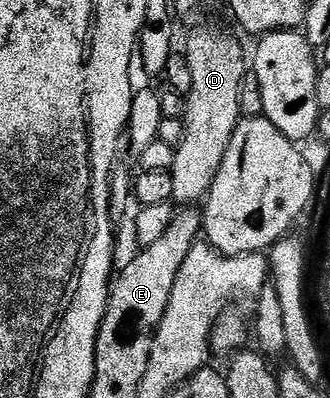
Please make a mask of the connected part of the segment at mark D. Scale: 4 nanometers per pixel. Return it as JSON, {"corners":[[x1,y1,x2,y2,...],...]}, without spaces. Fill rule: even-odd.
{"corners":[[210,31,192,36,186,43,184,54,188,69,192,69,192,89,186,96,186,128,174,152,170,176,174,186,173,202,194,205,210,194,210,186,224,161,224,153,228,153,232,133,238,120,243,118,240,97,242,80,248,72,248,59,242,56,240,44,229,43,224,36,213,35]]}

